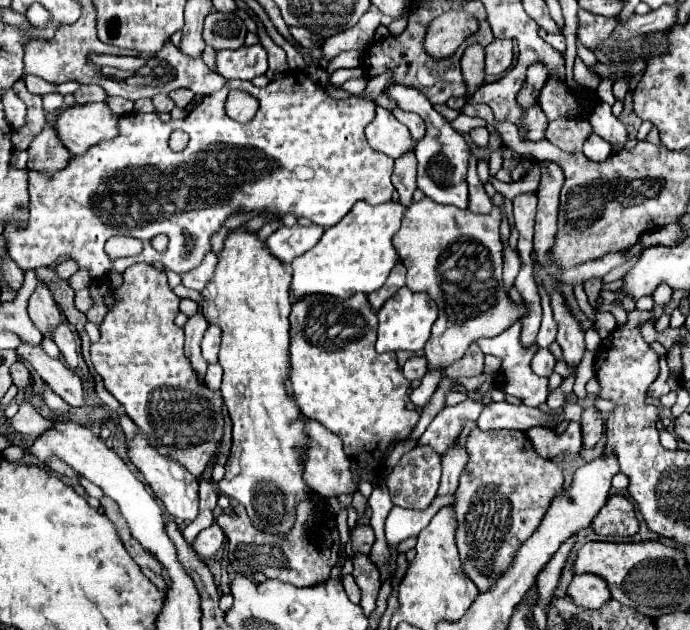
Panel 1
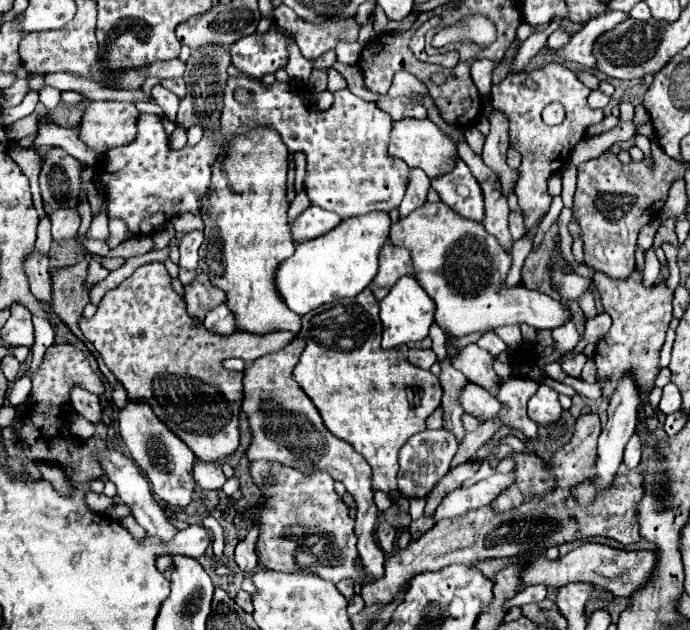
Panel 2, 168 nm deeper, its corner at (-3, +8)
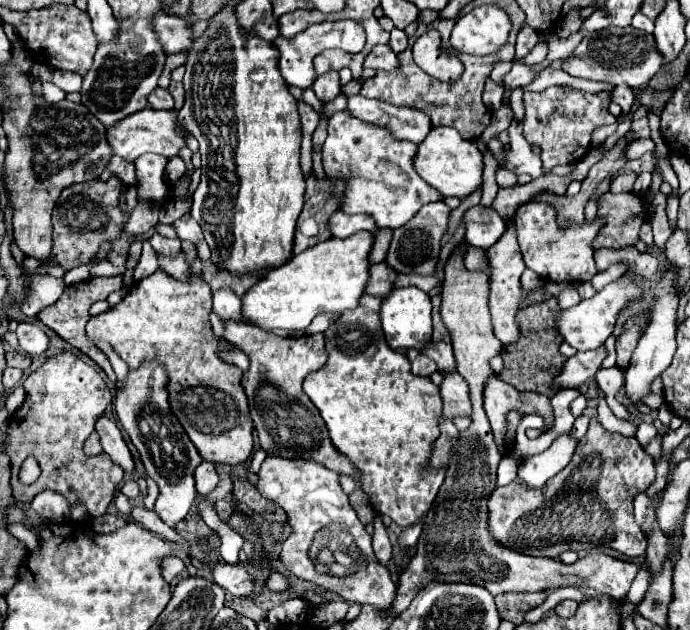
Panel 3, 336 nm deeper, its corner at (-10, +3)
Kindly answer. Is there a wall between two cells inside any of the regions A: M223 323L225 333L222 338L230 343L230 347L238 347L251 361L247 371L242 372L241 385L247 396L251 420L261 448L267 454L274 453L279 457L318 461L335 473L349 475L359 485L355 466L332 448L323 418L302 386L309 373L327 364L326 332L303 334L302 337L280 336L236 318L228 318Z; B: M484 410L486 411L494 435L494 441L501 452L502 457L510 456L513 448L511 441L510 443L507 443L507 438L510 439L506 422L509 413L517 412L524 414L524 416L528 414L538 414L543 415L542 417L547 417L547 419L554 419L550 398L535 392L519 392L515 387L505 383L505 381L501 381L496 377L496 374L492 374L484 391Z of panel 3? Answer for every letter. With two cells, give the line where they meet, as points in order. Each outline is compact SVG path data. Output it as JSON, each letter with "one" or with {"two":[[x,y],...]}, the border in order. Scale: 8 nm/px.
{"A":"one","B":"one"}

